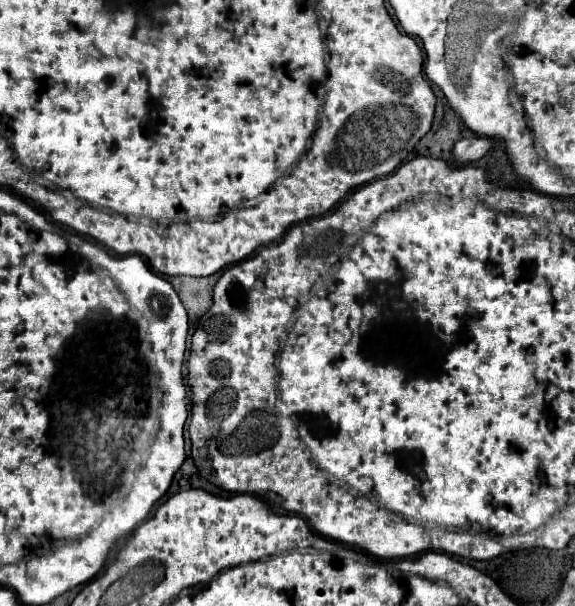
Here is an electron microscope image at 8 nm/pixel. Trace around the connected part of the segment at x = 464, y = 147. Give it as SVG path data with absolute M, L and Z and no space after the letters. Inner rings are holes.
M482 136L464 138L464 140L456 142L456 146L454 146L454 156L456 156L456 160L460 160L460 162L480 160L492 146L494 146L494 142L492 142L490 138L482 138Z

